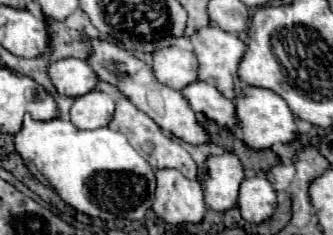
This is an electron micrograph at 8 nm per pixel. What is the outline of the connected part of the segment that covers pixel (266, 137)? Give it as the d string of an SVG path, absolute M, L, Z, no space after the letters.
M246 88L244 94L236 100L238 104L238 118L240 118L240 132L242 132L242 142L246 142L254 150L268 150L274 144L290 144L298 138L298 126L296 126L296 116L272 90L264 88Z

